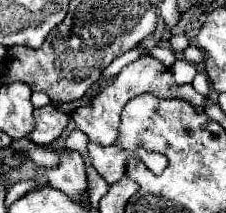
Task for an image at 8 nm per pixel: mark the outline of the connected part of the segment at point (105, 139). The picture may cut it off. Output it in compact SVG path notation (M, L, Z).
M143 56L131 64L127 64L109 84L105 84L99 94L87 104L72 112L72 118L76 128L83 131L91 142L101 146L111 146L119 136L119 118L123 106L139 94L153 94L157 98L179 98L179 100L193 100L193 106L205 106L207 98L197 94L191 84L177 84L169 68L165 68L161 62L157 62L151 56Z

